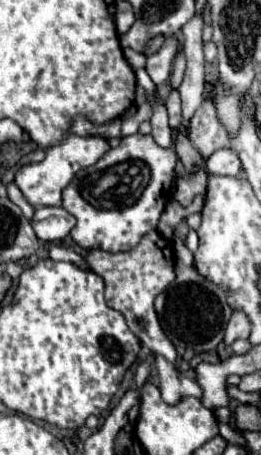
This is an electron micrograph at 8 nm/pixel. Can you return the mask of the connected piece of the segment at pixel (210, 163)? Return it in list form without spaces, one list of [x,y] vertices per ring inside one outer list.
[[[219,149],[207,159],[205,167],[211,175],[231,175],[231,177],[235,177],[241,171],[241,161],[231,149]]]

